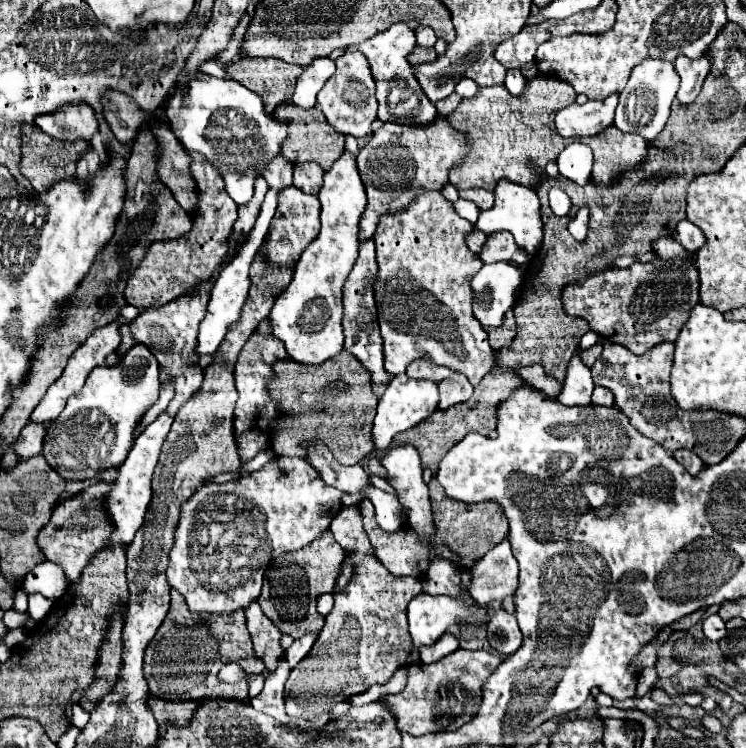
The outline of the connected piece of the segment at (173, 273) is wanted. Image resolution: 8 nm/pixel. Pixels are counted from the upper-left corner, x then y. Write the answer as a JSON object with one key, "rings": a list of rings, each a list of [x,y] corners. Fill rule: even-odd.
{"rings":[[[193,153],[193,165],[191,173],[197,181],[197,191],[201,193],[201,201],[197,207],[197,217],[193,217],[193,229],[189,235],[169,241],[155,241],[141,261],[141,265],[135,269],[133,277],[129,279],[129,285],[125,289],[129,305],[135,305],[139,309],[147,307],[159,307],[165,305],[171,297],[181,295],[197,281],[209,279],[209,273],[221,263],[227,251],[227,239],[233,229],[233,221],[237,219],[237,203],[227,195],[223,189],[221,175],[213,165],[207,165],[205,159],[201,159],[197,153]]]}

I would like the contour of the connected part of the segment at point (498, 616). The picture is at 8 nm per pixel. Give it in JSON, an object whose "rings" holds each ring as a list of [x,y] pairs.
{"rings":[[[499,609],[493,613],[489,625],[487,625],[487,639],[493,649],[497,649],[503,655],[515,653],[521,643],[521,629],[517,627],[517,617],[505,609]]]}

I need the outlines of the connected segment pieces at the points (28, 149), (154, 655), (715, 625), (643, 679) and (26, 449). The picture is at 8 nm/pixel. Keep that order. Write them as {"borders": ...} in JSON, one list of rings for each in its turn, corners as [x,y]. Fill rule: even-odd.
{"borders":[[[[27,127],[27,129],[23,129],[21,173],[29,179],[29,183],[33,185],[35,191],[45,191],[45,189],[53,187],[61,179],[69,179],[71,181],[75,177],[75,167],[77,167],[79,153],[85,153],[87,147],[89,147],[89,143],[83,141],[83,139],[77,139],[75,143],[67,145],[67,141],[51,139],[49,135],[41,133],[41,129],[37,129],[37,127]],[[69,147],[73,147],[73,149],[69,151]]],[[[171,589],[169,613],[165,615],[165,621],[161,623],[155,637],[149,641],[149,645],[145,649],[143,673],[145,673],[145,679],[149,683],[149,691],[151,691],[151,683],[155,683],[157,691],[151,691],[151,695],[157,697],[157,699],[165,699],[165,701],[191,701],[191,699],[197,699],[197,701],[201,701],[201,699],[209,699],[209,697],[223,697],[223,699],[241,701],[241,699],[247,699],[247,691],[249,691],[247,681],[239,681],[235,685],[225,685],[225,683],[219,683],[217,671],[225,663],[237,661],[249,677],[261,675],[265,667],[261,665],[261,661],[257,661],[251,647],[253,647],[253,643],[251,643],[251,637],[249,637],[249,633],[245,629],[245,611],[237,609],[237,611],[233,611],[229,615],[221,615],[221,617],[213,617],[209,613],[195,615],[195,613],[191,613],[187,609],[185,599],[181,597],[181,593]]],[[[713,613],[703,621],[703,633],[709,641],[715,643],[719,643],[725,637],[725,621],[719,617],[719,613]]],[[[653,667],[649,669],[643,669],[641,677],[639,677],[639,683],[637,683],[637,695],[643,695],[649,691],[649,687],[657,681],[657,671]]],[[[29,423],[25,425],[25,429],[21,431],[19,439],[15,441],[15,451],[21,459],[29,459],[33,455],[41,455],[43,453],[43,439],[49,431],[49,423]]]]}

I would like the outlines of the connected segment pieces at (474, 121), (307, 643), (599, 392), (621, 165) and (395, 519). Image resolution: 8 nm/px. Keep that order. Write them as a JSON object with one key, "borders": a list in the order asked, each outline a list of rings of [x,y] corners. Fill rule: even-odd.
{"borders":[[[[533,77],[525,97],[513,97],[503,85],[479,89],[471,99],[463,99],[451,113],[449,123],[455,129],[467,131],[471,137],[471,153],[465,161],[451,169],[449,181],[457,189],[485,189],[495,191],[497,183],[505,177],[527,189],[539,189],[539,171],[545,159],[559,155],[571,141],[555,131],[555,115],[565,105],[575,103],[575,89],[555,77]]],[[[309,633],[296,639],[292,645],[285,651],[285,659],[290,667],[295,667],[311,650],[318,635]]],[[[595,387],[593,391],[593,397],[591,397],[591,403],[595,405],[613,405],[613,393],[609,389],[603,389],[603,387]]],[[[611,125],[607,131],[599,133],[597,137],[583,137],[579,139],[585,145],[593,149],[593,171],[591,171],[591,181],[595,187],[611,187],[619,181],[619,177],[629,171],[629,169],[639,169],[647,161],[647,141],[643,137],[637,137],[633,133],[623,133],[615,125]]],[[[369,489],[365,493],[343,495],[343,505],[357,505],[363,499],[371,499],[371,503],[375,505],[375,513],[377,513],[377,523],[383,531],[393,533],[399,531],[403,527],[403,509],[401,503],[397,501],[397,497],[393,493],[385,493],[381,489]]]]}

